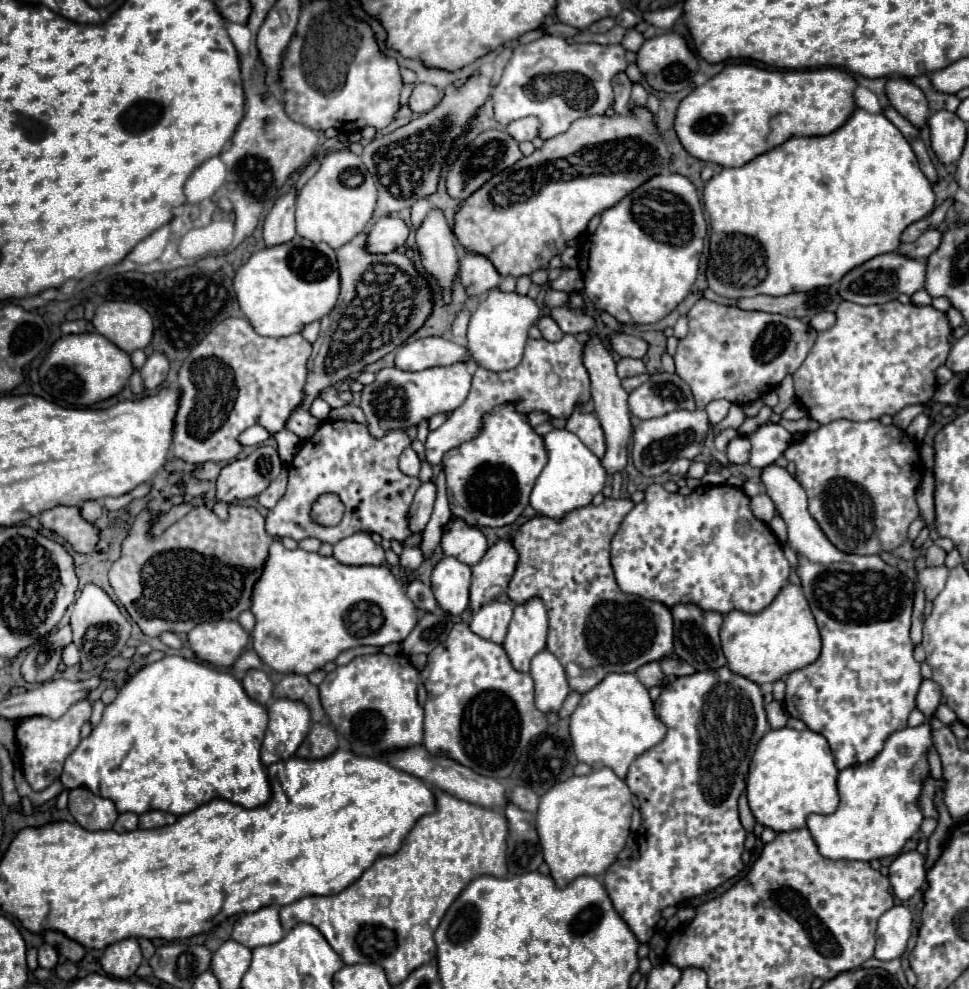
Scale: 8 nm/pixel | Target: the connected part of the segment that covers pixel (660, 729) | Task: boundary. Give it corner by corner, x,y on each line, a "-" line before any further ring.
609,674
601,684
583,694
577,710
571,714
571,740
573,750
579,762
589,764
593,770
609,766
619,778
625,778
631,762
645,754
649,748
659,744
665,738
665,724
655,716
653,702
649,698
647,688
637,680
635,674

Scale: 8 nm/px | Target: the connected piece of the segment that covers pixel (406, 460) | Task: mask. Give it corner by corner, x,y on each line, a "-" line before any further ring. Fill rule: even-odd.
409,446
403,450
403,454
399,456
399,468
403,474
407,476
419,476
419,468
421,468
421,460
415,454
415,450

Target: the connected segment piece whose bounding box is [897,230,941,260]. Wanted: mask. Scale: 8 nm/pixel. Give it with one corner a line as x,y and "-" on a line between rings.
925,230
915,242
909,244
899,244
897,254
915,258
915,260
925,260
941,242
941,232
939,230

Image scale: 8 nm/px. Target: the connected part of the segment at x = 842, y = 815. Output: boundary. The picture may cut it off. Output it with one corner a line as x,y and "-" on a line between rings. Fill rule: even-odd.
927,722
917,728
903,728
887,738
885,748
873,760
839,772
839,808
829,816
807,818
807,828
821,856
829,860
871,862
875,858
887,858
901,852
905,842
923,822
917,798
921,794
923,780
929,776
927,748
931,744
931,728

